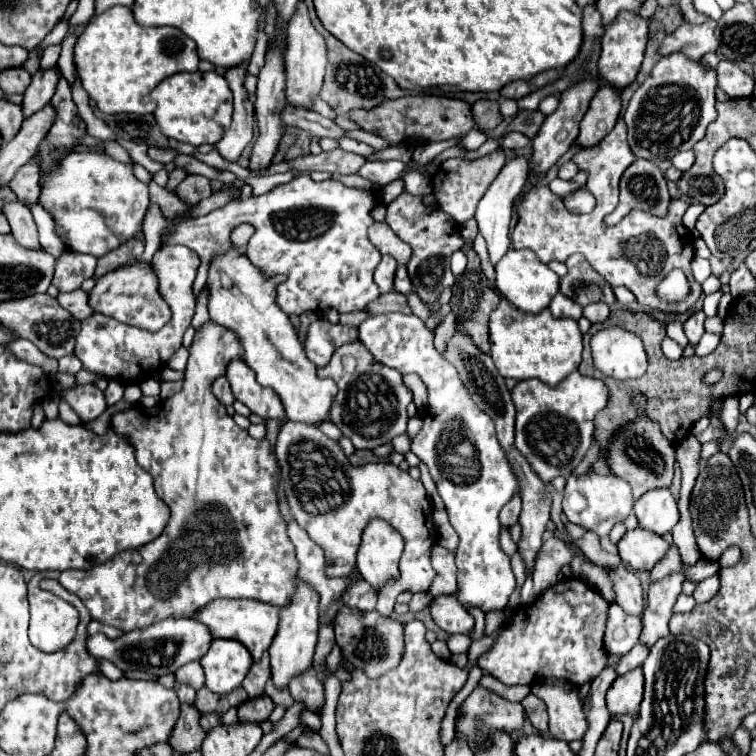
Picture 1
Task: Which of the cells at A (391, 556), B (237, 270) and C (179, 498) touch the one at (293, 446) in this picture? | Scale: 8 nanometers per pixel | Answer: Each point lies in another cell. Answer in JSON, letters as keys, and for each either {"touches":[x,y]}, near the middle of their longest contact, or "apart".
{"A":{"touches":[400,554]},"B":{"touches":[303,422]},"C":{"touches":[279,468]}}

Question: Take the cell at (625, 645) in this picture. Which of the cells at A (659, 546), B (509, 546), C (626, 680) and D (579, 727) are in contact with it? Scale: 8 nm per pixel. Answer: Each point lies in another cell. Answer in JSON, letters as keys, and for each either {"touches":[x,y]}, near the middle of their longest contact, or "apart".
{"A":"apart","B":"apart","C":"apart","D":"apart"}

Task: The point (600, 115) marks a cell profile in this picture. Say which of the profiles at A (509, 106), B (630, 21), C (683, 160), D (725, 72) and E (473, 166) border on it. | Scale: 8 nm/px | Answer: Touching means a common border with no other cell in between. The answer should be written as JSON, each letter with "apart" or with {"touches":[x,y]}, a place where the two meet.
{"A":"apart","B":{"touches":[613,85]},"C":"apart","D":"apart","E":"apart"}

